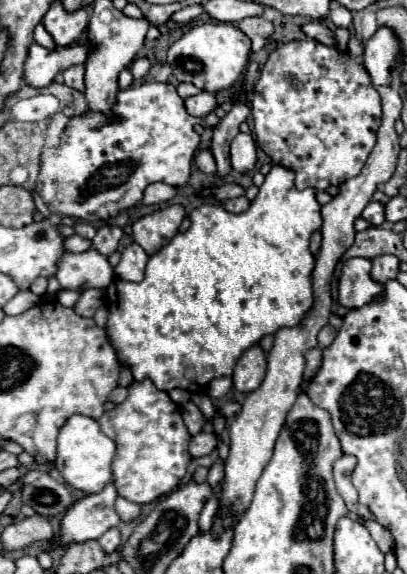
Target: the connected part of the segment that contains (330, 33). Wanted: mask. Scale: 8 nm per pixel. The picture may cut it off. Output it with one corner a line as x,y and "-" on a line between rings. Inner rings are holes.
308,22
302,26
304,34
308,34
308,38
314,38
326,46
334,46
336,44
336,36
334,36
334,30
330,30
326,24
322,22

